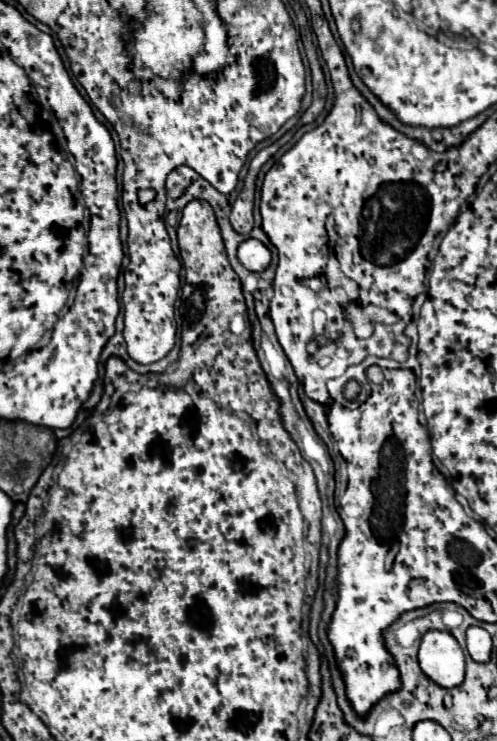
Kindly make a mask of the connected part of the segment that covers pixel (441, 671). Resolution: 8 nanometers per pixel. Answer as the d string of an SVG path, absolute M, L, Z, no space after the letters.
M428 630L422 634L418 662L422 672L444 688L454 688L464 682L462 648L446 630Z

